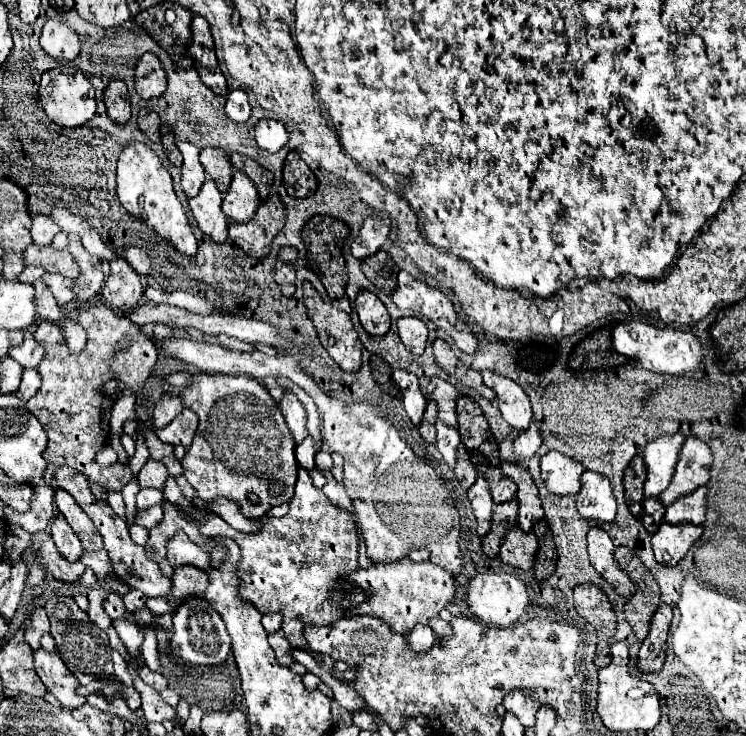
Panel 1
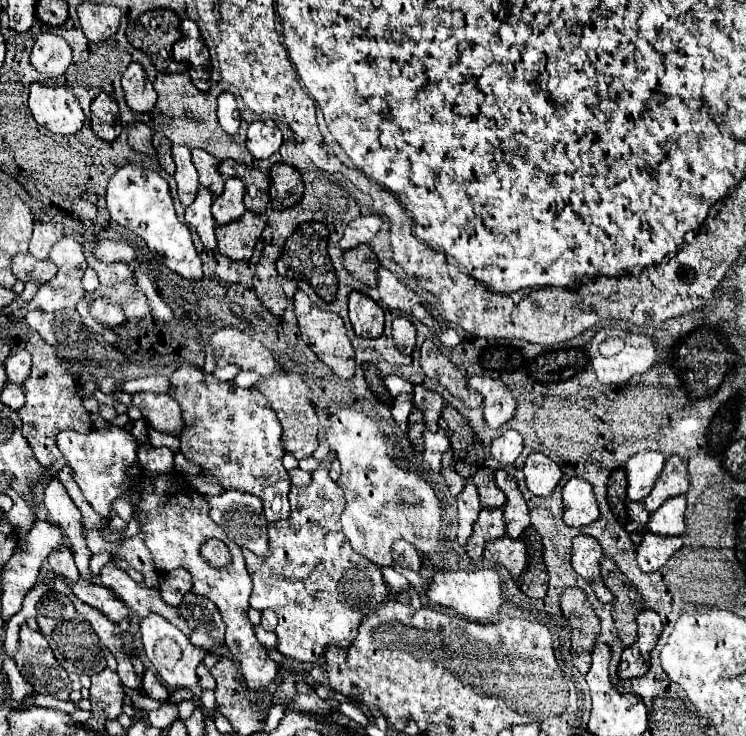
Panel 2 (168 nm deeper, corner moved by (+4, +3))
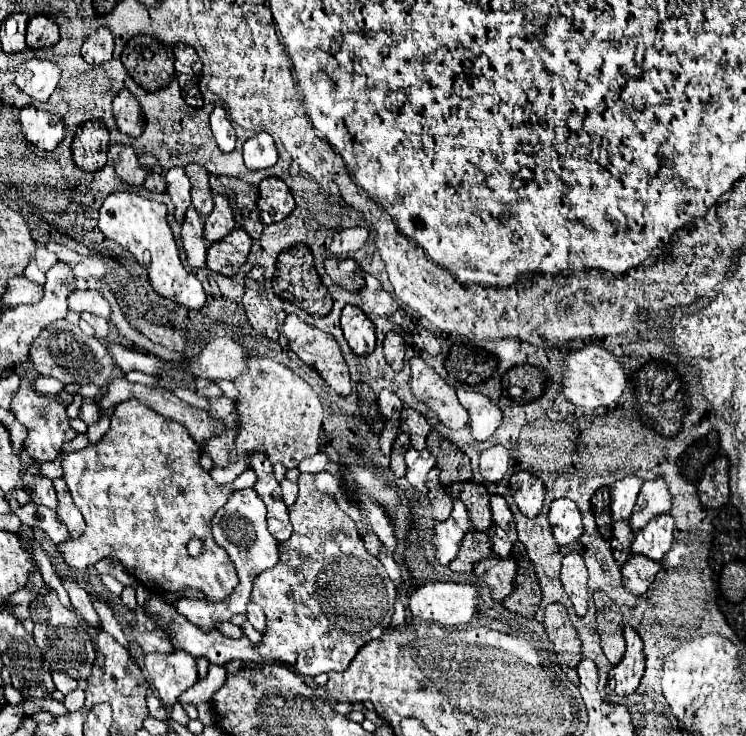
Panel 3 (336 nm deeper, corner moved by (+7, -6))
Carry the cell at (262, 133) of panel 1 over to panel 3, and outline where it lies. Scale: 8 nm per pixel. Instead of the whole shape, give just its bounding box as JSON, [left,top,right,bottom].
[244,133,278,171]

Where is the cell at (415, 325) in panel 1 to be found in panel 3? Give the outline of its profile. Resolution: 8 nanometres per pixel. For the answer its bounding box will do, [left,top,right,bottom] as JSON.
[384,331,406,371]

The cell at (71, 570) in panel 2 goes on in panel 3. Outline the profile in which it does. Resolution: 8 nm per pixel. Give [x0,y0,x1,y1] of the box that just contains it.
[62,577,100,627]

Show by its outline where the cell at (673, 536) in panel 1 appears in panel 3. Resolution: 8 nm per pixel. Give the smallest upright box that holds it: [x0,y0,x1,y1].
[622,553,662,595]

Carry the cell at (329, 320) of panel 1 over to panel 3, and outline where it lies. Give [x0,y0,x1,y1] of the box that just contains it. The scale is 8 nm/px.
[282,313,350,397]

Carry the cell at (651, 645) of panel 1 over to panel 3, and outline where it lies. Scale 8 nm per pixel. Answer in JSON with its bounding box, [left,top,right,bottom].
[608,625,644,695]

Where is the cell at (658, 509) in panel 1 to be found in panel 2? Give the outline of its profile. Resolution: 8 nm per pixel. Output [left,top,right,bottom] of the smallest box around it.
[627,504,649,526]

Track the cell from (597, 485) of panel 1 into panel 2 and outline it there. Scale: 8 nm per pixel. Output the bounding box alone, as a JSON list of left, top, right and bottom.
[563,478,599,528]

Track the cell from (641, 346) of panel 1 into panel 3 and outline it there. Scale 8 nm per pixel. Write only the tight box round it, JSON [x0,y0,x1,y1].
[562,345,628,409]

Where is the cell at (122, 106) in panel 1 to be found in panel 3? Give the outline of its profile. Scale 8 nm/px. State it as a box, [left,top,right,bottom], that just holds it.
[72,121,108,171]

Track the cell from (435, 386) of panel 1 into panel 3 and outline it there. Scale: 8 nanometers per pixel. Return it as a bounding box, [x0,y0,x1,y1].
[400,407,432,449]

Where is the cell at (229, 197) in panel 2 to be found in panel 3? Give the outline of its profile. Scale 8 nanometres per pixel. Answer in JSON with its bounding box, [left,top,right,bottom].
[204,195,236,241]

